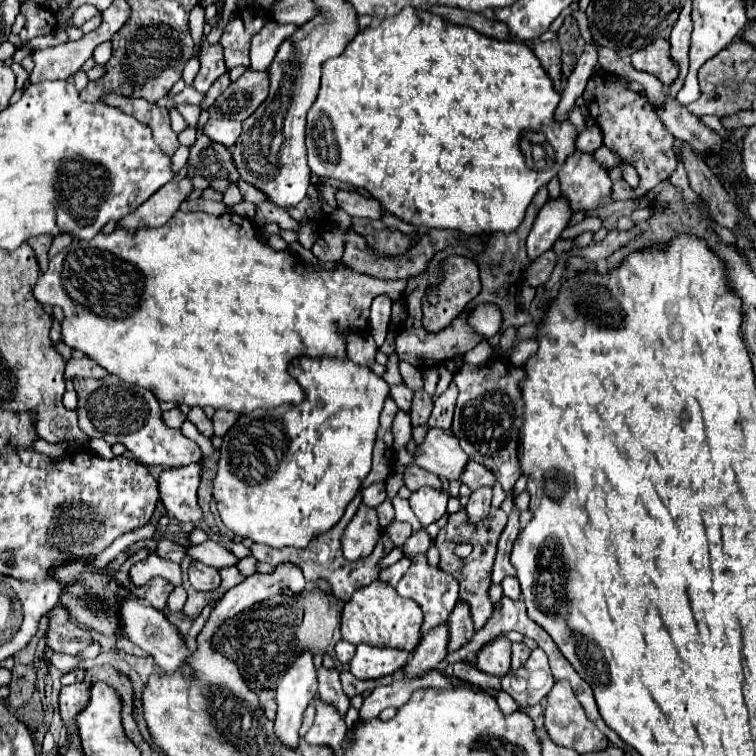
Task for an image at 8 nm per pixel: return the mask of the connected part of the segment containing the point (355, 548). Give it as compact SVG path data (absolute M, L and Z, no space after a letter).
M361 505L351 523L345 529L345 535L341 539L343 555L349 561L359 561L363 557L369 557L373 547L379 541L379 521L377 513L371 507Z

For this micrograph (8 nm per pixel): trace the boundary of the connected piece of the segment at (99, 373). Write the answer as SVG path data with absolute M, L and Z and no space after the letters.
M81 357L81 359L69 359L67 369L65 369L65 379L73 377L93 377L93 379L103 379L107 377L107 371L97 363L91 361L91 357Z

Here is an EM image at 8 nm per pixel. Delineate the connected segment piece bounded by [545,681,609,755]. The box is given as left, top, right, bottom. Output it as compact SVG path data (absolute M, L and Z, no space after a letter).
M555 681L555 685L549 691L547 699L549 699L549 703L547 703L547 709L545 709L545 729L549 731L551 739L557 745L575 749L581 755L607 749L607 745L609 745L607 737L587 719L581 703L577 701L577 697L575 697L575 693L573 693L573 689L571 689L571 685L567 681Z

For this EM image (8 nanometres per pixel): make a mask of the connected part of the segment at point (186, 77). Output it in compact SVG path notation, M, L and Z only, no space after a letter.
M195 55L195 57L191 57L191 61L183 69L183 81L185 81L185 85L193 85L193 79L197 75L197 71L199 71L199 59Z

